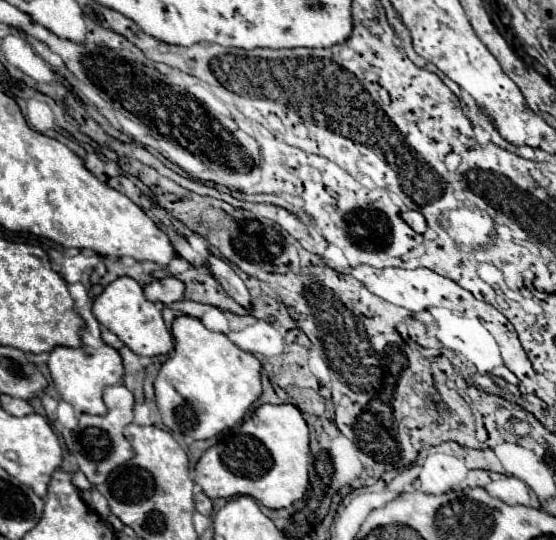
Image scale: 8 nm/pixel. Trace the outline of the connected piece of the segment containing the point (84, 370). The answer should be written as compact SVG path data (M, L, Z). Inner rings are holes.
M110 345L94 347L54 347L50 351L48 369L54 381L56 391L64 401L68 401L76 413L106 415L106 405L102 401L102 391L108 385L118 385L122 381L122 357Z

